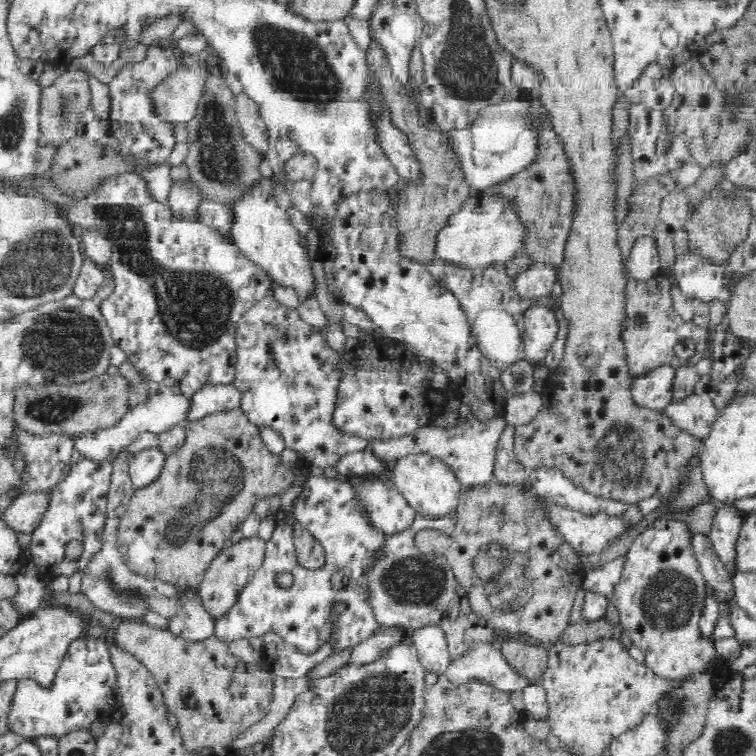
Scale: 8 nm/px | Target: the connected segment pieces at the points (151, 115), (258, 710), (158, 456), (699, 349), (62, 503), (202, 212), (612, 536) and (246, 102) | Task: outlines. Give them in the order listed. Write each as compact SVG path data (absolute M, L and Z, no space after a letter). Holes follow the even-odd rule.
M168 45L149 48L142 62L125 64L108 84L111 98L108 121L112 134L118 138L117 141L120 140L119 145L126 146L132 154L154 165L167 163L176 146L176 138L175 125L157 115L151 94L178 68L181 61Z
M118 621L111 631L112 642L136 657L136 660L140 661L154 677L154 682L162 693L166 710L179 720L178 729L186 748L196 751L205 747L228 749L231 742L236 740L246 728L254 726L270 712L276 678L270 671L265 657L258 662L246 662L240 656L234 656L229 651L228 642L217 638L215 634L202 640L188 640L176 637L168 629L157 630L146 622L136 624Z
M157 446L148 447L131 456L129 478L133 491L148 488L162 474L167 455Z
M659 273L640 281L630 277L627 282L624 343L630 358L630 375L638 377L661 365L670 368L694 367L709 357L711 331L684 321L672 307L671 281Z
M80 458L71 466L68 476L63 477L52 489L49 509L44 513L38 528L31 532L30 549L27 559L47 580L65 574L72 576L82 573L91 558L102 548L102 531L105 527L107 495L113 477L113 465L110 461L93 461ZM76 539L83 544L83 552L77 561L66 558L66 544Z
M200 190L200 194L202 194L202 202L194 210L198 222L214 228L222 234L222 237L231 238L233 210L231 210L230 204L220 204L212 198L206 198L206 194L202 190Z
M548 502L549 518L556 523L557 530L560 530L563 537L575 548L579 554L589 555L598 554L605 548L608 548L614 540L618 540L626 530L630 530L636 522L642 520L642 513L639 511L639 504L632 502L626 509L624 514L606 514L605 512L598 512L596 514L587 515L572 510L568 507L561 507L554 503Z
M244 91L235 95L235 109L241 126L243 141L252 146L258 155L266 157L269 140L266 123L259 113L259 106Z

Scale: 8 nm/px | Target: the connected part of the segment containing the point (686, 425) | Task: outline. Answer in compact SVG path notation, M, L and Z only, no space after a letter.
M694 393L678 402L673 402L665 410L670 419L674 420L674 424L702 439L710 434L720 412L708 395Z

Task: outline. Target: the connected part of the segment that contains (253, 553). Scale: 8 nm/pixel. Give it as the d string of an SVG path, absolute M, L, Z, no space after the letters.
M257 535L253 537L243 537L232 546L223 547L216 558L212 558L201 575L198 591L203 600L205 609L218 622L226 613L232 610L237 603L238 597L250 582L254 572L262 566L264 562L265 542Z

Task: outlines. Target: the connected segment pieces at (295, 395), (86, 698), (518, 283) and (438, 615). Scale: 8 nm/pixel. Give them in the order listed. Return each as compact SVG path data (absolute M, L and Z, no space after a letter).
M272 292L248 309L237 322L237 364L234 383L204 386L191 396L192 410L188 421L241 409L250 422L258 428L271 428L279 433L285 447L297 452L298 461L308 468L319 466L334 468L346 455L366 450L369 441L358 434L348 434L334 423L334 412L338 410L338 393L342 382L342 358L333 350L321 332L314 330L301 318L297 309L282 307Z
M92 635L72 640L50 686L44 687L32 679L18 681L13 706L7 718L8 732L21 734L24 739L37 739L44 734L59 738L70 731L88 729L94 720L108 721L110 708L118 703L119 694L117 672L111 661L109 644L108 637L95 638Z
M535 262L515 276L514 286L524 298L542 298L552 295L552 286L557 282L558 268L548 262Z
M456 511L436 519L417 513L408 530L386 537L383 557L369 570L369 604L373 606L378 623L384 628L410 626L420 629L429 625L440 626L448 641L450 662L461 660L474 645L490 644L491 638L494 638L494 628L488 625L485 618L470 606L460 606L460 596L456 593L459 583L446 557L418 550L420 530L440 530L450 535L454 532L455 524Z

